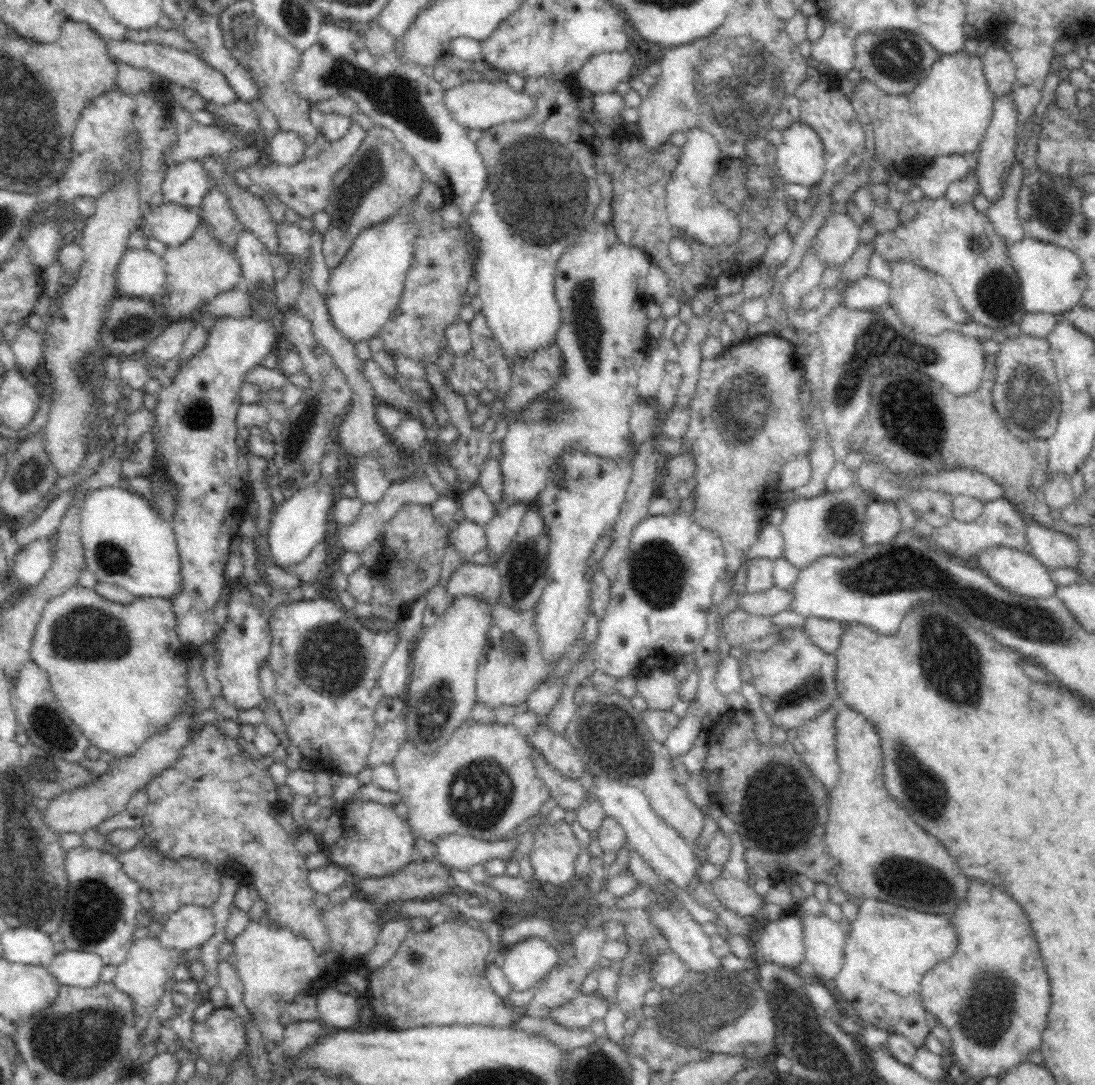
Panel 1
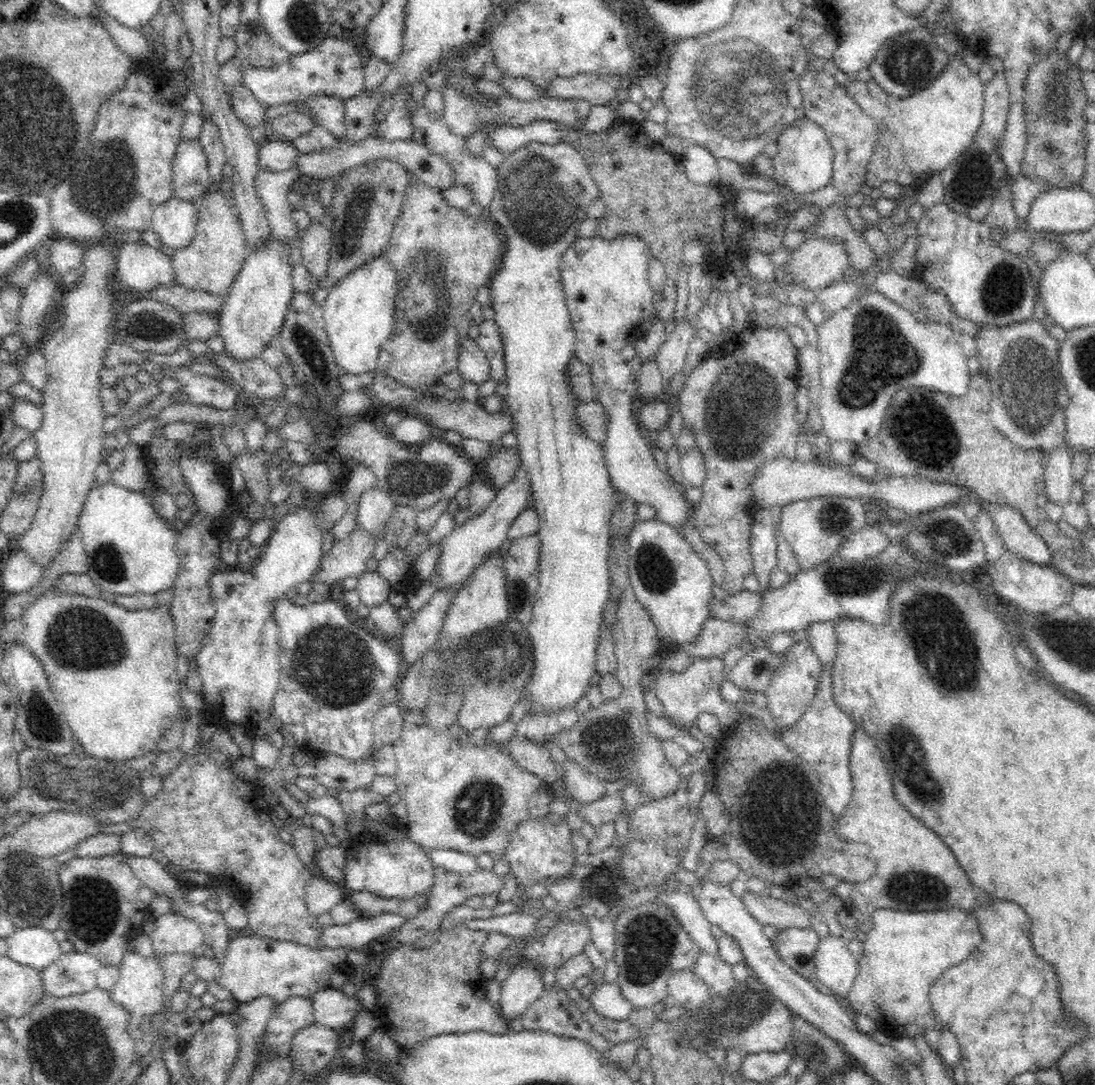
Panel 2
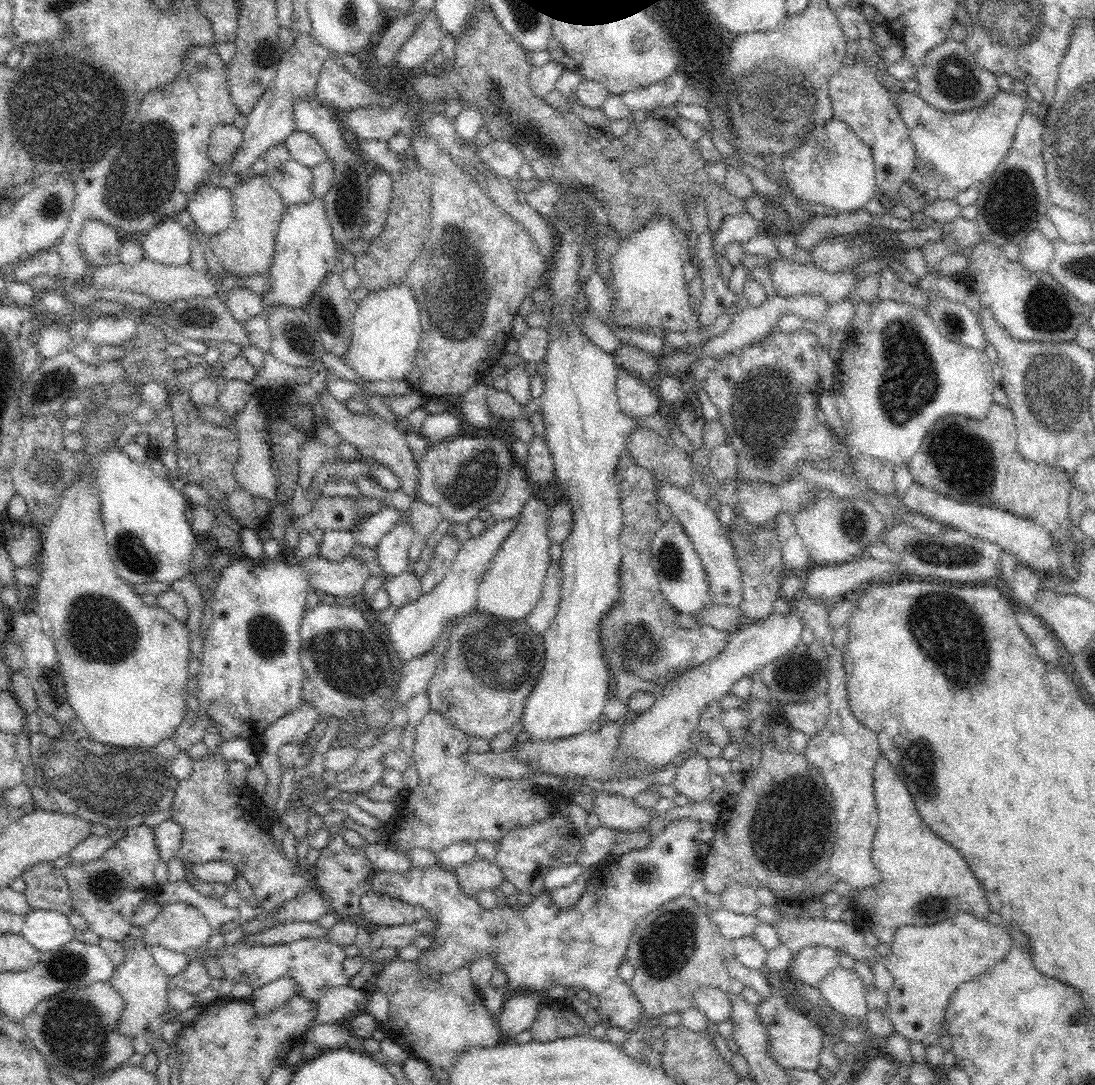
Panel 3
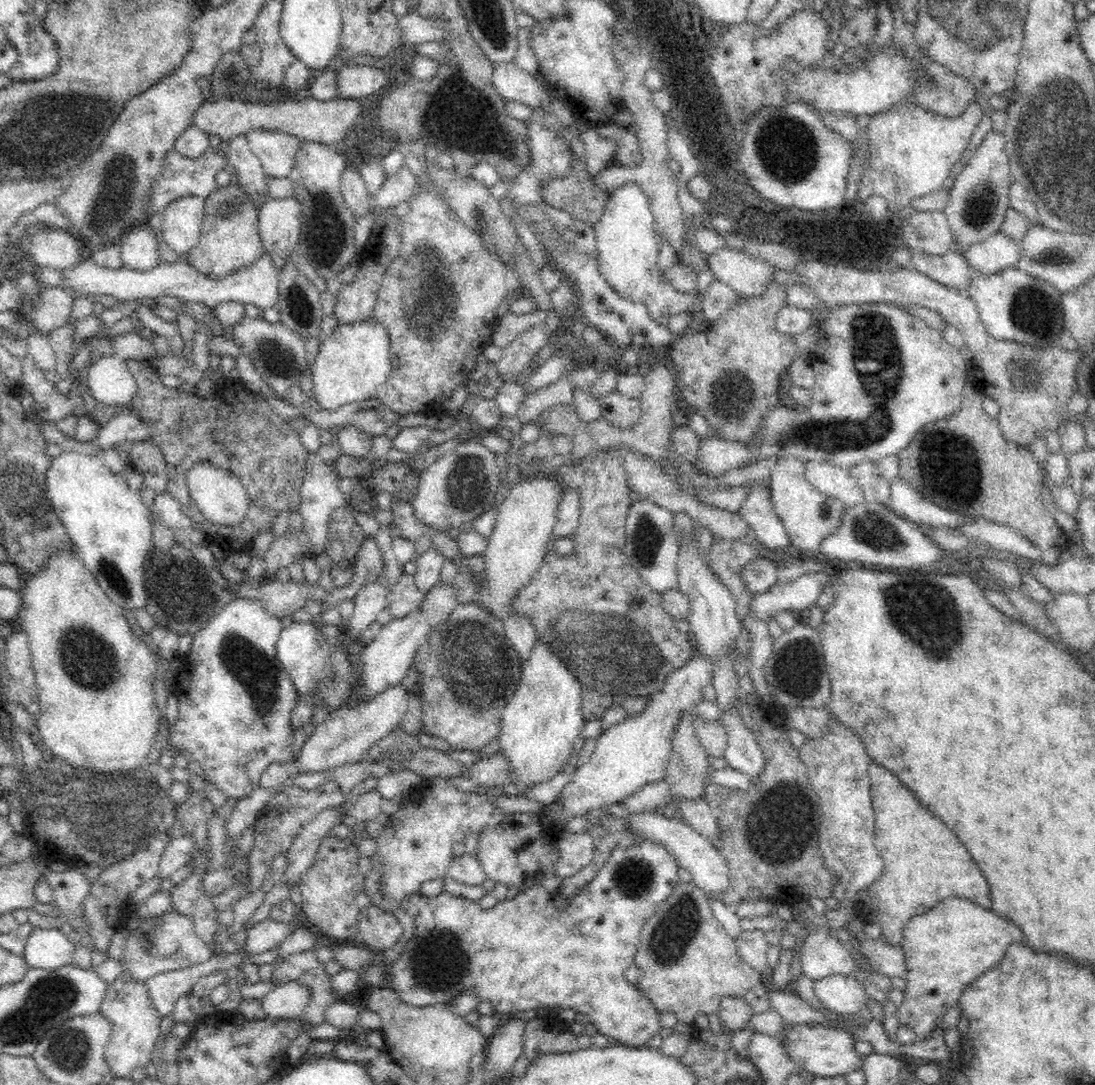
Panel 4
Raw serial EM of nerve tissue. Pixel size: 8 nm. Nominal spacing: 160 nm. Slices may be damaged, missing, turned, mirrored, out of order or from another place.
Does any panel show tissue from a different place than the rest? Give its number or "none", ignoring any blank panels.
none

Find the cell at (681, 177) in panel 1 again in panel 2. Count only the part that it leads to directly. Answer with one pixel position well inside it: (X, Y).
(700, 166)

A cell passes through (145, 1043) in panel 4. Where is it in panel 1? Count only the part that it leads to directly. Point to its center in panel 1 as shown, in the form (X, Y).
(149, 967)

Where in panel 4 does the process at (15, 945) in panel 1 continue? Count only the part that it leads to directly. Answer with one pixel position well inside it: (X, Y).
(52, 950)

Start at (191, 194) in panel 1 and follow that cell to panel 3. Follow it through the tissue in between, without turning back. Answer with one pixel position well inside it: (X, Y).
(226, 141)

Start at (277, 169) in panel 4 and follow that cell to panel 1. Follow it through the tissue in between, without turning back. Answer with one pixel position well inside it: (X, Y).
(287, 148)

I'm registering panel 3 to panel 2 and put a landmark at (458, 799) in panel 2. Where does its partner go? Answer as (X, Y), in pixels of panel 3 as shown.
(471, 795)

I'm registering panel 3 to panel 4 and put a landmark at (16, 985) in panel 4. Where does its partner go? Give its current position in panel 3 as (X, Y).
(23, 965)

